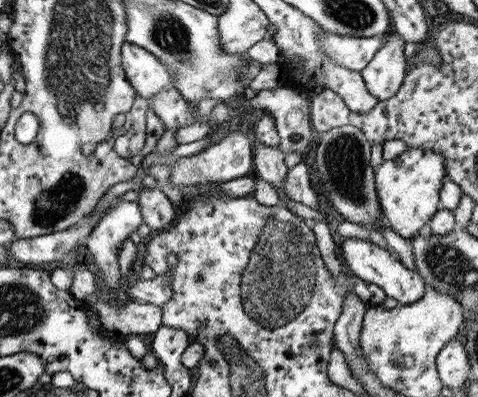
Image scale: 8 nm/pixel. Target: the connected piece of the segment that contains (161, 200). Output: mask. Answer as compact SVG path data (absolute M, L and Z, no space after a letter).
M142 187L132 197L139 207L143 223L150 227L152 233L163 231L176 219L176 211L163 192Z

